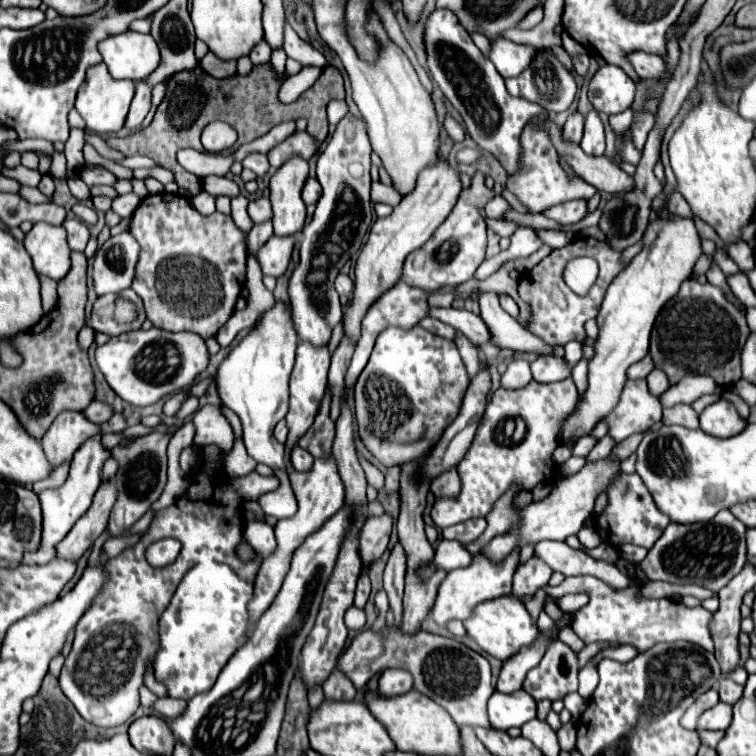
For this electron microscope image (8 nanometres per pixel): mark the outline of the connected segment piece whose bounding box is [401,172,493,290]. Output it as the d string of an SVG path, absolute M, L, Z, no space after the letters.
M477 172L471 188L463 190L455 208L445 218L445 222L433 232L433 236L417 248L413 254L407 256L403 264L401 282L409 286L417 286L421 290L439 290L439 288L453 288L461 282L467 282L475 276L475 270L485 260L485 248L487 248L487 226L483 220L483 206L493 196L493 192L485 186L483 174Z

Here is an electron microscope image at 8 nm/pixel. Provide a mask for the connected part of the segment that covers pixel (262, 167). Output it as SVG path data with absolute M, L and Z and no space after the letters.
M251 154L251 156L247 156L247 158L243 160L243 168L253 170L253 172L261 178L261 176L265 176L265 174L269 172L271 164L269 164L269 160L267 160L265 154Z

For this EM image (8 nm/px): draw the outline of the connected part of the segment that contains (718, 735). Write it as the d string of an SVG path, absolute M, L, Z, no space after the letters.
M698 730L702 744L716 748L719 741L724 736L724 731Z

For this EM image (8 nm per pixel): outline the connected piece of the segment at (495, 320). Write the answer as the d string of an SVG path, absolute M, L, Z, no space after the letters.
M487 292L479 296L481 318L489 326L491 342L501 348L511 348L531 356L553 356L553 346L545 344L539 336L533 336L529 330L519 326L515 318L511 318L499 304L497 292Z

